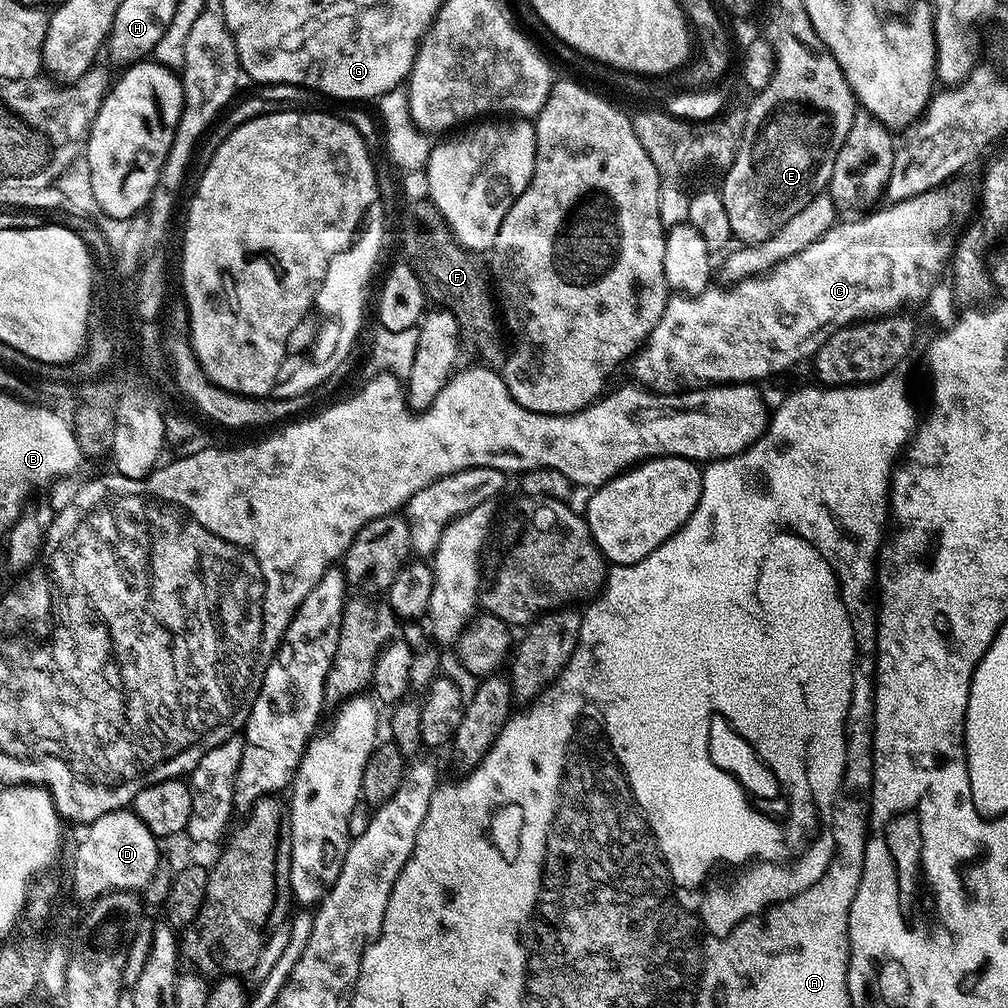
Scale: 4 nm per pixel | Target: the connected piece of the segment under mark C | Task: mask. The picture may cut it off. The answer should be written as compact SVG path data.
M948 190L918 194L914 198L906 198L897 204L883 206L884 208L878 212L872 212L869 216L862 217L861 220L852 220L849 224L837 223L835 227L822 234L816 242L811 243L806 249L782 262L778 262L768 272L759 276L752 276L727 286L709 286L705 292L697 296L673 295L664 308L658 326L654 326L654 330L648 335L646 343L635 353L634 359L631 361L631 364L633 363L632 372L636 375L634 377L635 383L653 392L675 394L677 392L687 392L693 388L718 384L760 382L756 380L764 380L767 376L776 376L779 372L784 372L787 368L802 363L807 356L808 359L815 357L816 351L824 345L826 338L833 336L840 328L846 328L849 324L863 322L869 318L899 313L901 310L907 309L904 308L907 304L923 305L928 299L931 288L942 280L945 275L943 272L946 272L950 264L950 247L948 248L947 242L944 241L944 231L951 226L951 220L956 216L956 200L950 193L944 191Z

